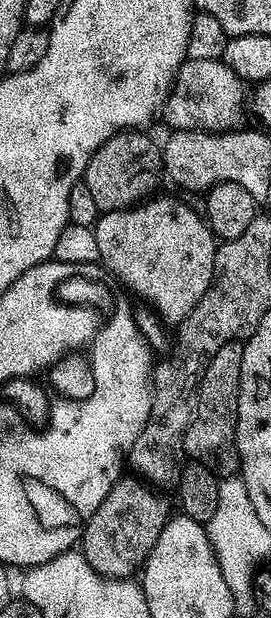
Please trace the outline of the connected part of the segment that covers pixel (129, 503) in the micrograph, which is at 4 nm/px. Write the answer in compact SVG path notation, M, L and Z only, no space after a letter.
M130 475L121 476L110 495L102 499L98 511L90 515L82 534L82 552L84 563L95 573L101 573L104 577L128 579L152 554L154 543L161 537L162 527L170 516L167 503L154 493L157 492L141 480Z

